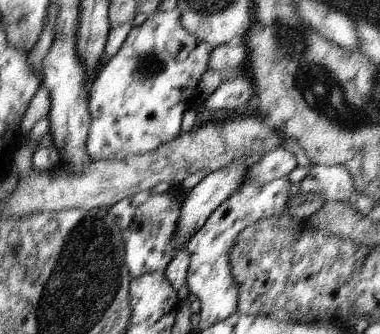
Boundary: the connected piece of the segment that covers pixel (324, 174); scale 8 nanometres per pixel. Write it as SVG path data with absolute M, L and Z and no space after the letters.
M311 164L308 168L308 175L300 182L302 191L319 193L325 201L348 201L354 187L345 165Z

